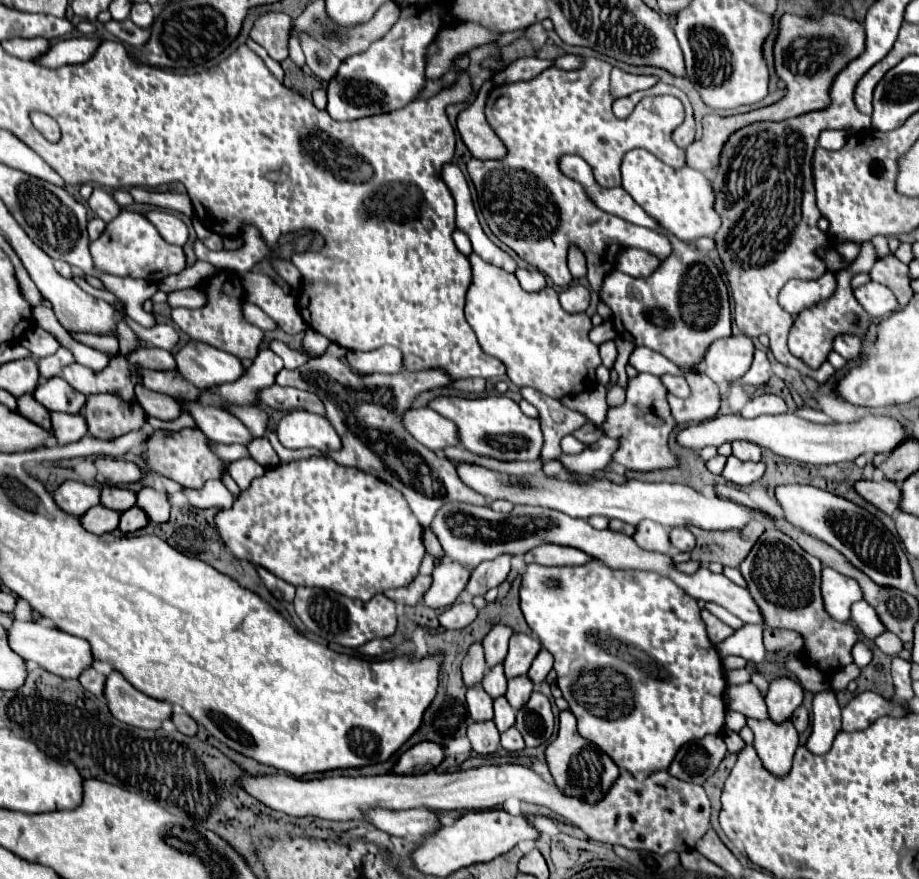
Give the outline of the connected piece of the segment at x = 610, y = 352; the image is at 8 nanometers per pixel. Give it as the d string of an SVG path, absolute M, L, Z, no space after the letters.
M605 341L599 345L599 351L601 351L601 359L603 359L603 365L607 369L613 369L615 361L617 361L617 345L615 341Z

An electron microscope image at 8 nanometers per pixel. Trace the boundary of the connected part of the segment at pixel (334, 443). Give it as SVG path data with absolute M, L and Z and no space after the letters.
M291 411L285 415L277 425L277 435L287 449L313 447L321 453L329 453L343 447L329 419L307 411Z

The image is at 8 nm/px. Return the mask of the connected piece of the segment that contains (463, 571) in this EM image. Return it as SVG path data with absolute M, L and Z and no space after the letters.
M441 561L433 569L433 585L425 593L423 603L429 607L449 607L455 603L455 599L461 595L469 581L471 571L459 563Z

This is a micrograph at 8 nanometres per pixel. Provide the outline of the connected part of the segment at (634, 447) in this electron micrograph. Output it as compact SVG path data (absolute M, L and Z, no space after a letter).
M639 373L637 377L629 379L627 387L627 401L617 407L609 409L607 421L601 425L607 437L615 437L621 441L621 447L613 455L613 459L623 465L625 469L633 471L653 471L653 469L665 469L673 467L677 459L669 451L667 439L669 433L675 427L675 421L671 417L669 405L667 405L667 389L663 387L661 379L651 373Z

